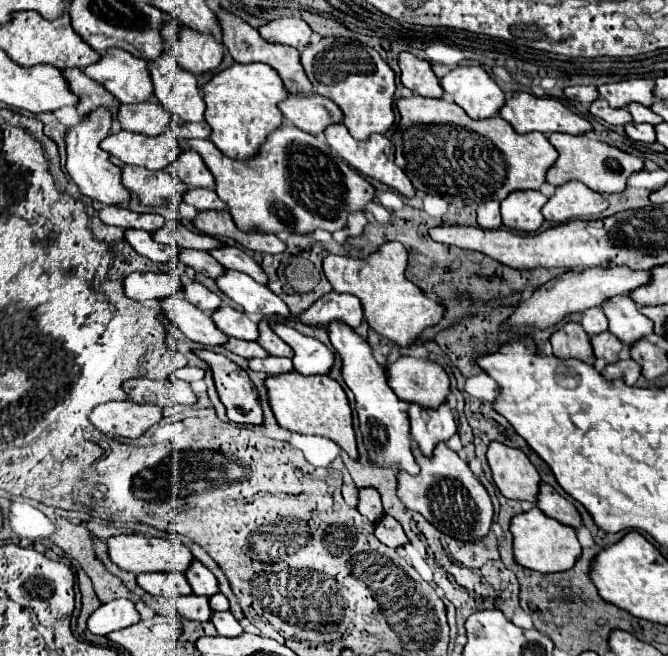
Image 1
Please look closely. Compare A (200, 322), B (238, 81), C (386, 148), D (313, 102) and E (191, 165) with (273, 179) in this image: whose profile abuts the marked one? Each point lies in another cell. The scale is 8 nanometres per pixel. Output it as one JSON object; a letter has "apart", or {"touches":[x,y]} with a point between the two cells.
{"A":"apart","B":{"touches":[248,157]},"C":{"touches":[341,157]},"D":{"touches":[302,129]},"E":{"touches":[204,163]}}

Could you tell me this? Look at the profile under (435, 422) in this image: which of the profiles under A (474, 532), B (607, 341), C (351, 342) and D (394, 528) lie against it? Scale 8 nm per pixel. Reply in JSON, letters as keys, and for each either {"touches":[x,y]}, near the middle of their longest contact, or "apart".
{"A":{"touches":[433,448]},"B":"apart","C":{"touches":[409,423]},"D":"apart"}

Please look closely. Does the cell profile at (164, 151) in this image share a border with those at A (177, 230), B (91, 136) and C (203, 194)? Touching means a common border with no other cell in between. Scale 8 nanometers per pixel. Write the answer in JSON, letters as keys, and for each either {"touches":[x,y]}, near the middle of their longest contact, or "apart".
{"A":"apart","B":{"touches":[100,145]},"C":"apart"}

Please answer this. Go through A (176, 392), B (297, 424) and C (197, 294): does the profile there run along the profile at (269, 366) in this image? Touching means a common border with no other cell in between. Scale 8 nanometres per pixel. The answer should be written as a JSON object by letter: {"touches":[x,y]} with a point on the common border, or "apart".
{"A":"apart","B":{"touches":[282,373]},"C":"apart"}

